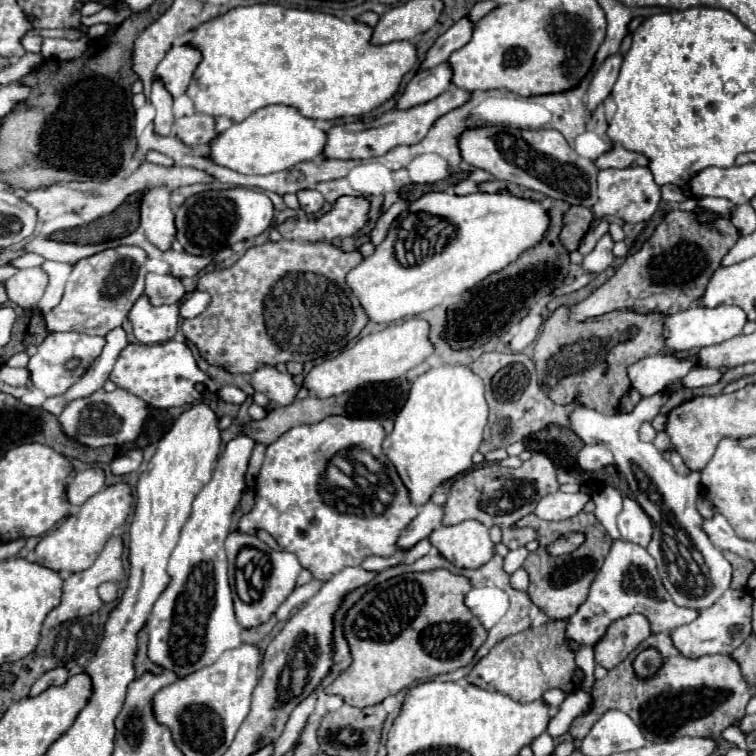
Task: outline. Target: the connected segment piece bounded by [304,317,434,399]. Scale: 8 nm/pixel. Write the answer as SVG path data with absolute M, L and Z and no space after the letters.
M412 317L396 325L388 325L386 329L362 337L352 349L342 351L334 359L326 359L310 369L310 373L304 377L304 387L310 391L310 395L318 399L336 397L346 391L352 391L366 383L382 383L404 377L412 367L420 365L428 355L432 355L434 347L428 341L428 323Z

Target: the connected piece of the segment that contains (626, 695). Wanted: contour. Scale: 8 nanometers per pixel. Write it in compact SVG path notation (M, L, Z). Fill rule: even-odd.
M660 633L650 635L636 651L632 651L632 655L628 655L628 659L624 659L624 663L594 683L592 709L576 717L568 733L580 741L592 729L592 723L596 723L596 719L600 719L606 709L614 707L632 715L644 737L648 737L648 743L662 743L672 737L720 737L726 727L736 725L744 717L750 697L750 687L744 683L744 679L740 679L740 667L736 667L732 659L726 655L706 655L696 661L684 659L672 645L670 635ZM648 647L658 649L662 655L662 667L650 679L640 681L634 675L632 663L636 655Z

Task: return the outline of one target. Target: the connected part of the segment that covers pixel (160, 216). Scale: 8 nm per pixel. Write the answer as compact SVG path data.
M154 187L142 195L140 201L140 227L148 241L166 251L172 247L176 227L174 213L170 209L170 191L166 187Z

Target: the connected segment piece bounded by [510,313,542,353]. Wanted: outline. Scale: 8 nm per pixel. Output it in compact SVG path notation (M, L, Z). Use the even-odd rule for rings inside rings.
M532 313L532 315L526 315L520 325L518 325L518 333L510 339L510 351L512 353L520 353L522 349L526 349L538 335L538 329L540 329L540 323L542 323L542 317Z

